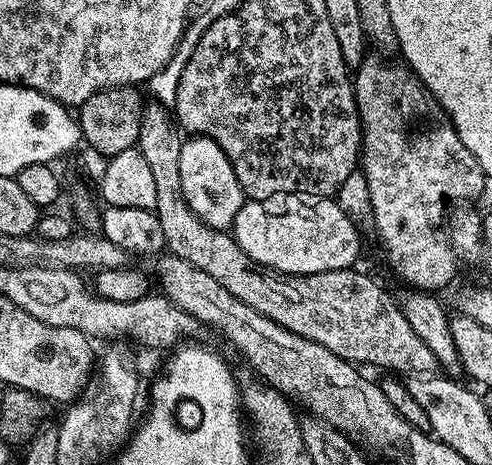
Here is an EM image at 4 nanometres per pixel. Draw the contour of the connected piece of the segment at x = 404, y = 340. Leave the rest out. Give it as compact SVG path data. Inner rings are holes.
M155 100L149 101L142 112L142 128L140 129L140 141L138 149L142 152L142 156L146 156L146 164L150 164L150 173L154 176L154 200L156 201L156 215L158 216L158 224L162 224L162 236L167 253L178 256L182 260L190 260L190 264L194 264L194 268L202 268L202 272L214 276L214 280L218 280L218 284L222 284L222 288L226 288L226 292L230 292L230 296L238 296L238 300L242 300L242 304L250 304L250 308L254 308L254 312L262 312L262 316L266 316L270 320L274 320L278 324L282 324L282 328L286 328L290 332L294 332L303 338L314 340L318 344L322 344L326 348L330 348L330 352L334 352L334 356L344 358L347 362L353 364L361 364L360 362L369 362L372 366L385 366L385 371L395 372L400 376L411 376L414 374L430 374L437 369L436 357L434 352L430 352L430 348L426 348L426 344L422 340L422 336L418 336L418 332L414 332L414 328L410 328L410 320L406 320L406 316L400 310L400 302L392 299L374 279L368 274L359 274L356 268L340 271L318 272L314 275L290 275L281 274L270 267L263 266L262 263L255 262L250 256L242 250L236 243L231 233L223 230L215 230L210 228L204 221L199 218L190 208L190 204L186 204L186 196L182 192L182 176L178 173L178 156L182 156L182 134L178 129L178 123L174 117L173 111L169 107Z

